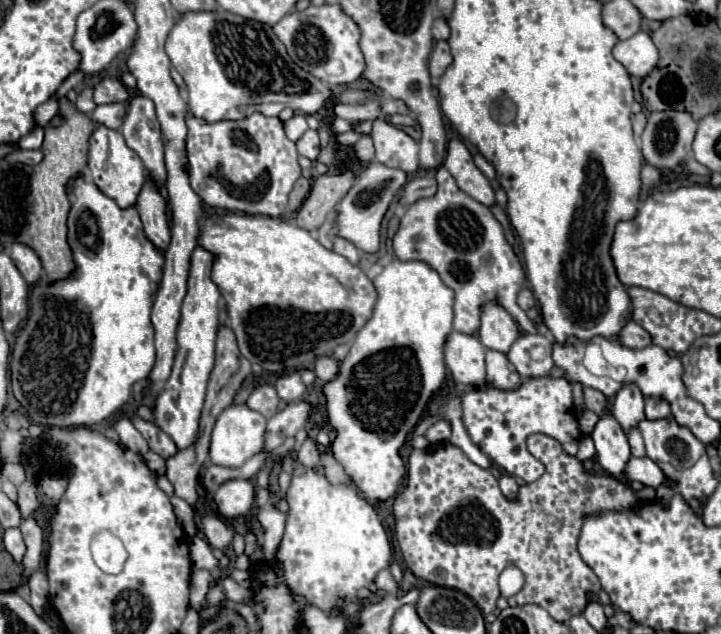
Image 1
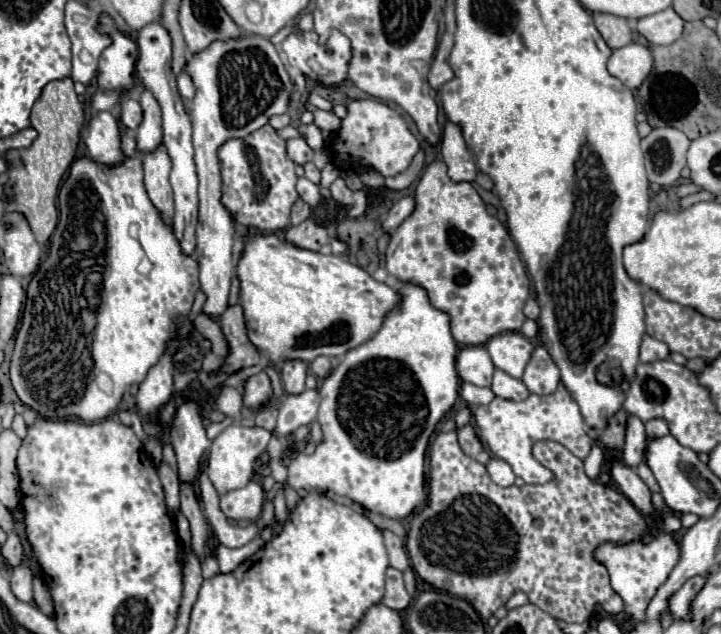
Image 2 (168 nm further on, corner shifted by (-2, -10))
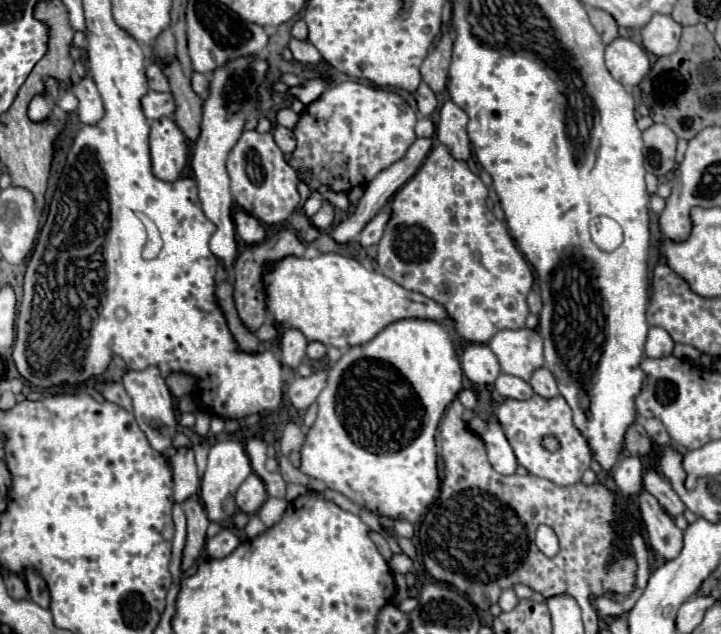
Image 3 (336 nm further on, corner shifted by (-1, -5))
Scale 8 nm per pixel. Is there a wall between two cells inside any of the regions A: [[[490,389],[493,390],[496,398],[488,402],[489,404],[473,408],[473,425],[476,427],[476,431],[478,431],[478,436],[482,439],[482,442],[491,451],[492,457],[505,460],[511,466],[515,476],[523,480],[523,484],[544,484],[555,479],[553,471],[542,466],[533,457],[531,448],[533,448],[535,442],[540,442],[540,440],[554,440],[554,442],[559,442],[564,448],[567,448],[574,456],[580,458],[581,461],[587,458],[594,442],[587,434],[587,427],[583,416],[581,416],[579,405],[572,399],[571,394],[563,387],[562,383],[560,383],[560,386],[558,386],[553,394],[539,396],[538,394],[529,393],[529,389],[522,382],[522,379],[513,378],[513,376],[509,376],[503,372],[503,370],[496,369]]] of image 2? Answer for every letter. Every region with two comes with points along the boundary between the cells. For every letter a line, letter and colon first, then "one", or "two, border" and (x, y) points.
A: two, border (530, 394), (521, 400), (496, 397)

